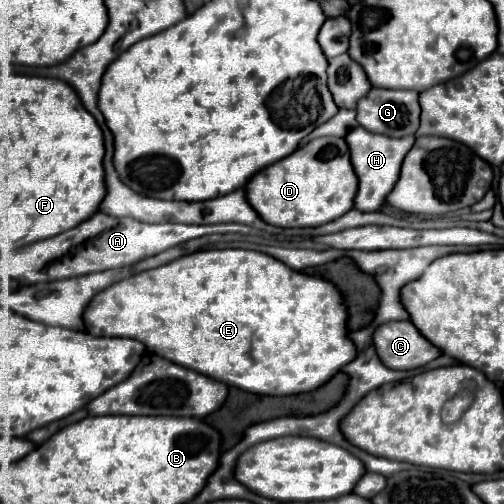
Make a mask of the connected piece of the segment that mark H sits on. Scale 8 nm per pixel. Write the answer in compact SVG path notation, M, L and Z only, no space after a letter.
M356 126L348 136L346 142L350 146L350 160L354 164L356 176L360 180L358 184L358 194L356 194L356 208L360 208L362 212L372 212L372 210L380 210L382 204L386 202L388 192L392 192L392 188L396 186L396 180L400 178L400 168L404 162L406 152L412 150L412 144L416 142L414 136L404 136L404 138L388 138L388 136L380 136L380 134L372 134L366 132L364 128Z

